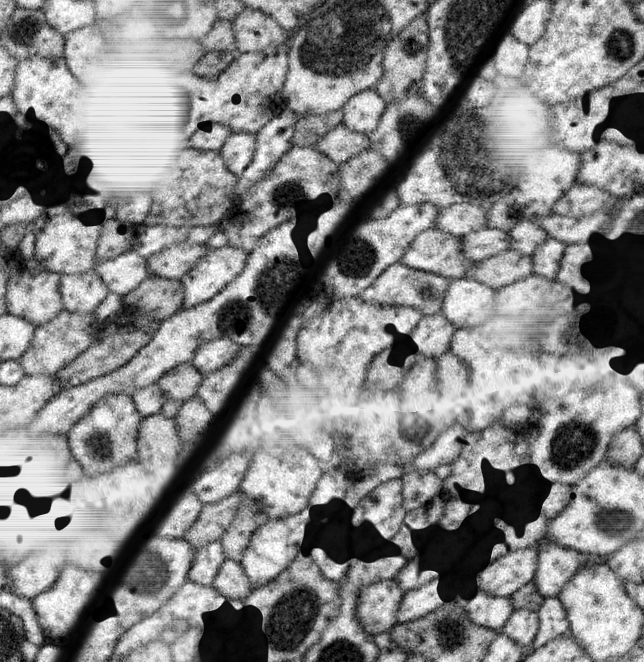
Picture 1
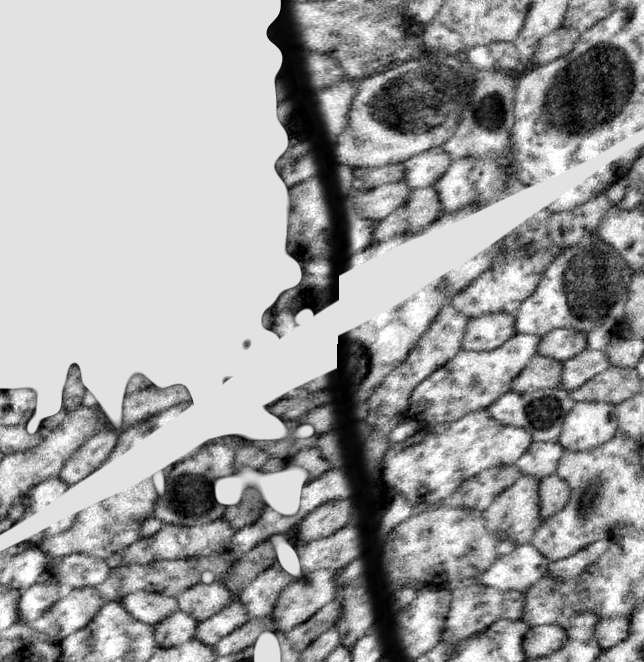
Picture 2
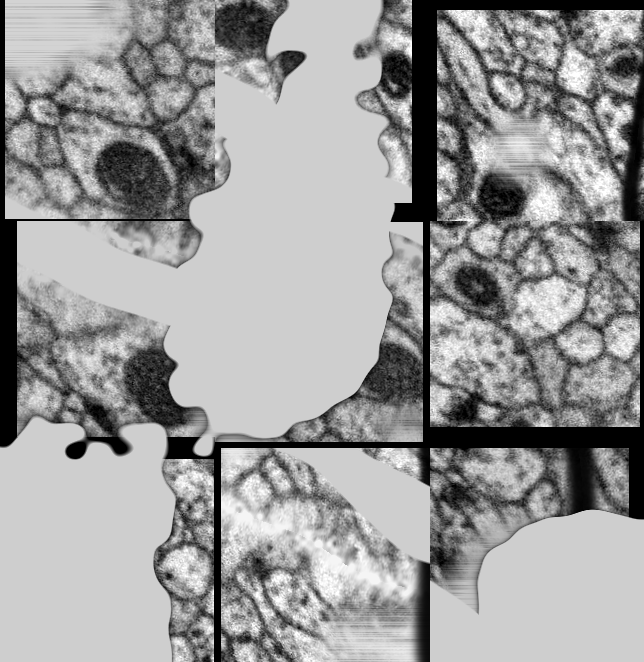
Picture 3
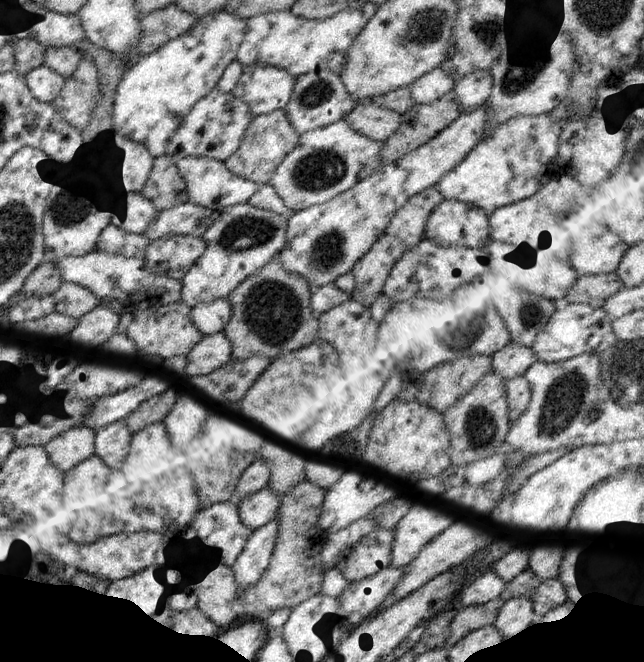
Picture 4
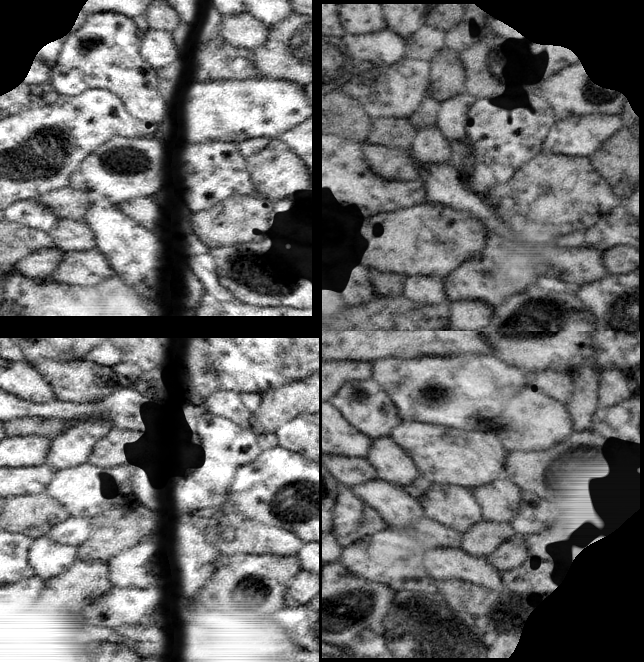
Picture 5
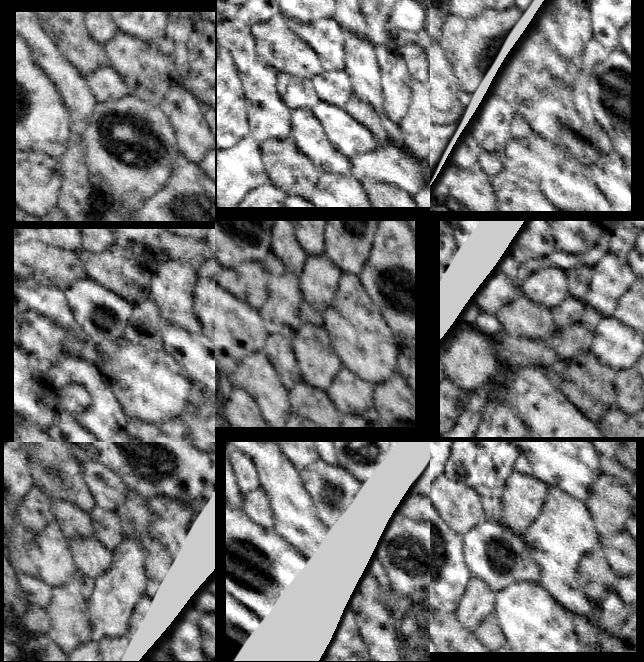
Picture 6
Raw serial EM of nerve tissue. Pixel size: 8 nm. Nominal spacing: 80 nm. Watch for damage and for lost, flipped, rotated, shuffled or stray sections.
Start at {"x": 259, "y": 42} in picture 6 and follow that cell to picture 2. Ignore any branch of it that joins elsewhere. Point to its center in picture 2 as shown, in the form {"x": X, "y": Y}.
{"x": 180, "y": 629}

